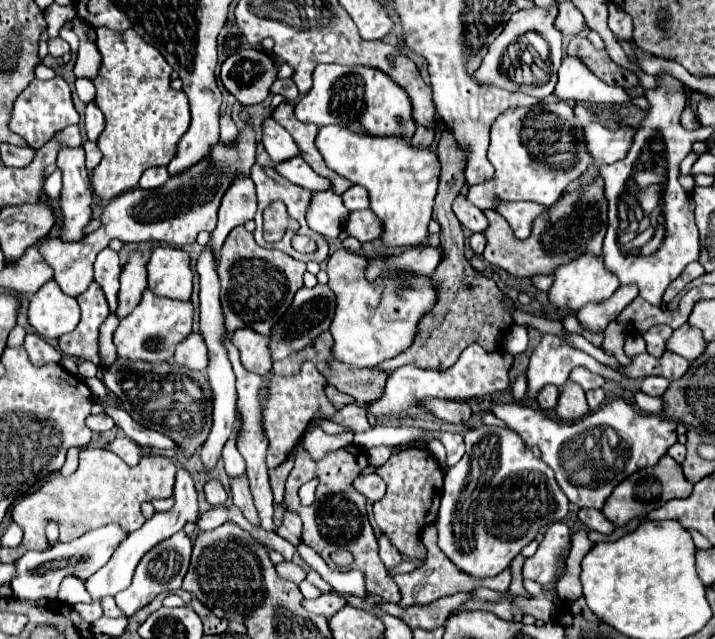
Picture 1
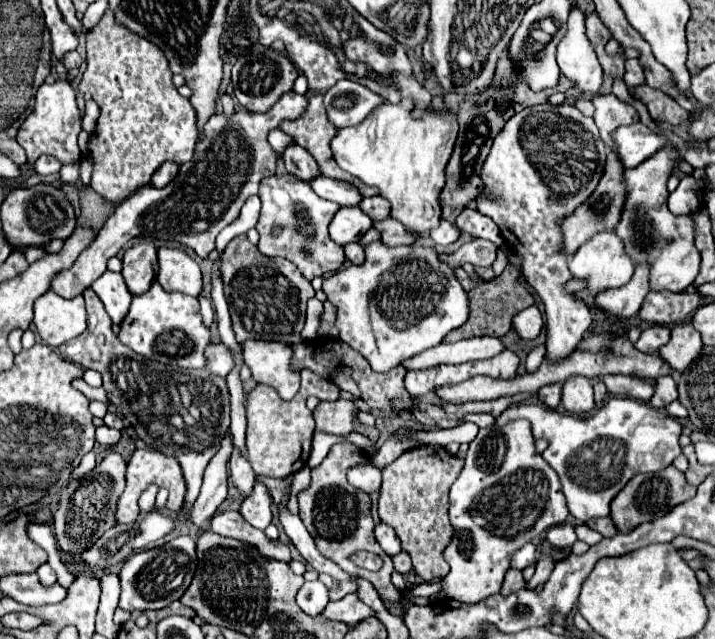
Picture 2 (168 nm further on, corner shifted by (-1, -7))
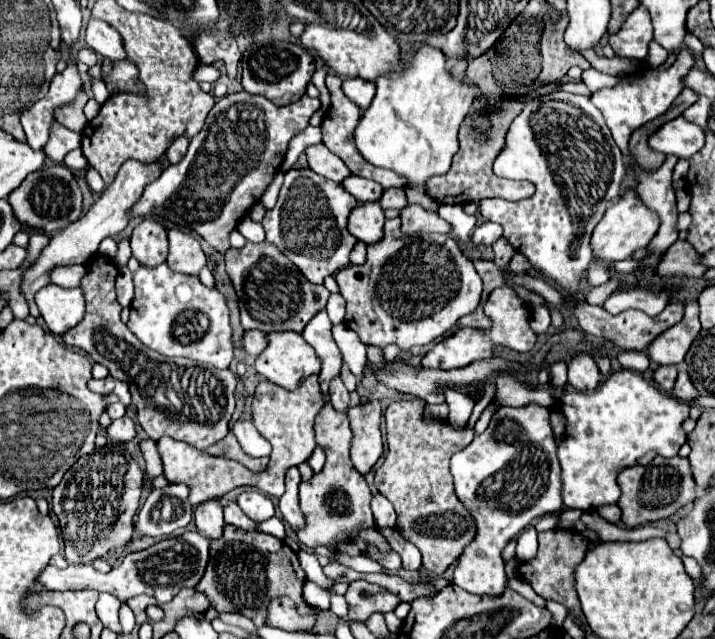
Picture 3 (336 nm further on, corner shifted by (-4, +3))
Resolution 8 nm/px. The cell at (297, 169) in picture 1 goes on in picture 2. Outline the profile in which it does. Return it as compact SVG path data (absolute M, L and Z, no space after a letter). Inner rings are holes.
M315 177L309 181L311 189L327 199L327 201L333 201L333 203L339 203L341 207L347 207L347 205L357 205L363 197L359 195L359 191L355 187L351 187L349 183L345 181L335 181L335 179L329 179L329 177Z

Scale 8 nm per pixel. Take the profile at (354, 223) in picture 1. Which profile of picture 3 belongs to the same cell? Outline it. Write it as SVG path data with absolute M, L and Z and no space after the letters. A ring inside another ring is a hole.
M408 205L400 211L402 233L420 235L420 233L450 233L450 223L446 223L438 213L426 211L420 205Z

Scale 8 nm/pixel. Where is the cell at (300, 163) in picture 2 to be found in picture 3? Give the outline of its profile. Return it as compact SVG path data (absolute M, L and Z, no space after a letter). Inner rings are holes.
M324 143L314 145L314 147L308 147L306 149L306 157L308 157L310 169L316 171L318 175L330 179L330 181L342 183L346 177L352 175L350 169L346 169L344 161L340 157L336 157L334 153L330 153Z

